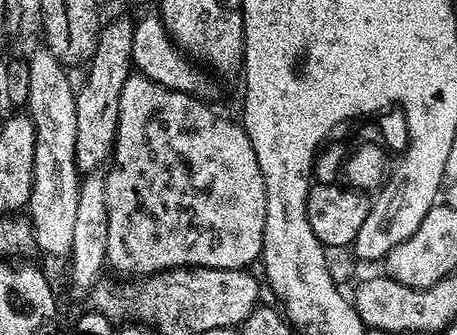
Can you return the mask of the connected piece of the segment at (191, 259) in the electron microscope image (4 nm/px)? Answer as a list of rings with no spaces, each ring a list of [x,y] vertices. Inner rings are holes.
[[[136,71],[130,72],[129,78],[123,83],[123,91],[119,95],[117,139],[113,142],[113,151],[111,154],[111,166],[113,165],[113,170],[108,170],[105,176],[105,186],[107,187],[107,255],[105,259],[110,270],[113,268],[117,273],[130,273],[128,275],[130,278],[140,279],[159,273],[162,269],[184,269],[186,267],[196,267],[199,269],[249,269],[252,266],[252,261],[256,262],[260,258],[265,248],[263,231],[265,230],[265,220],[267,219],[267,187],[263,179],[263,171],[259,171],[259,159],[255,159],[255,147],[251,147],[251,139],[245,133],[244,124],[238,123],[236,120],[233,122],[231,118],[224,117],[221,113],[216,113],[212,109],[213,107],[212,104],[202,101],[199,97],[192,97],[189,93],[180,93],[174,89],[163,87]]]

